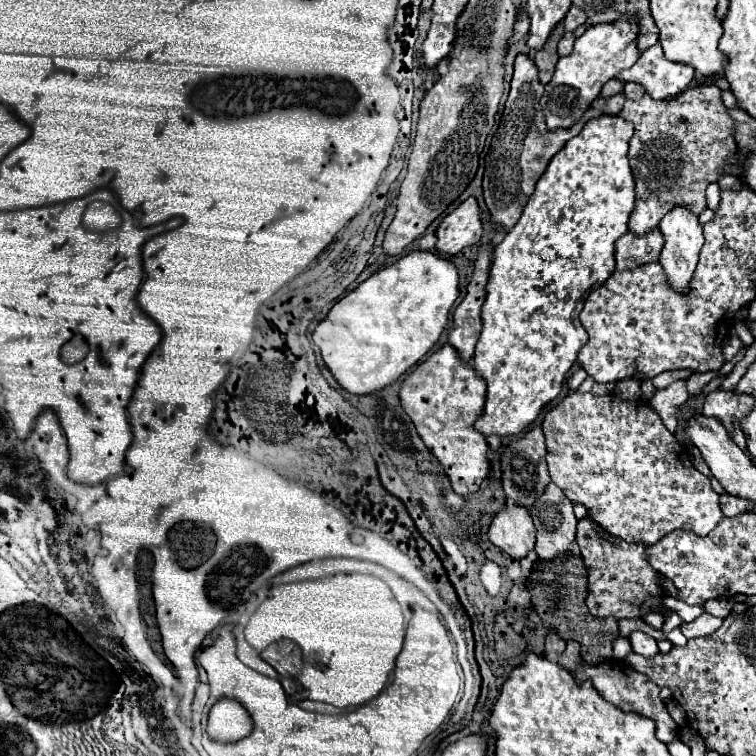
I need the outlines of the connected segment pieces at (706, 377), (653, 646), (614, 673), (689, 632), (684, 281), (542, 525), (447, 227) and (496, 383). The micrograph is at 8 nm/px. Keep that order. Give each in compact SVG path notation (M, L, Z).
M718 371L692 373L692 375L690 375L690 379L688 379L688 393L690 393L690 395L694 395L694 391L696 391L696 393L700 393L700 389L702 389L708 381L712 381L716 375L718 375Z
M634 631L634 633L630 635L630 643L632 643L634 653L638 653L638 655L642 655L642 657L656 657L656 653L660 653L656 639L650 637L650 635L646 635L646 633Z
M610 659L610 661L604 661L602 665L584 665L580 669L574 671L574 677L578 683L582 683L584 679L592 679L596 691L606 699L610 701L612 705L620 707L622 711L634 711L638 715L644 715L648 719L652 719L656 723L656 735L660 741L664 743L672 743L674 739L678 739L678 725L676 721L670 717L666 705L662 703L662 699L658 697L660 693L660 687L656 683L652 683L646 675L634 671L630 665L626 665L624 661L616 661L616 659Z
M702 613L698 619L694 619L692 623L682 623L682 633L692 639L692 637L702 637L708 633L714 633L720 625L722 625L722 617L714 617L710 613Z
M676 207L664 215L658 229L662 231L662 235L666 239L662 253L660 253L660 265L664 267L664 273L668 277L668 285L678 293L686 293L686 291L690 291L690 281L692 281L696 263L698 263L700 247L704 245L704 235L702 235L702 227L698 223L698 217L692 215L692 211L684 209L684 207Z
M548 483L544 495L532 505L530 515L536 525L538 559L556 559L570 551L578 521L572 503L568 503L568 497L560 487Z
M468 197L450 215L446 215L436 229L436 235L436 249L450 255L458 255L466 247L478 243L482 237L482 221L476 197Z
M618 115L590 119L580 135L572 137L548 163L522 217L494 249L490 281L486 285L488 295L482 305L482 333L472 357L474 369L488 385L484 413L474 423L484 435L502 437L522 433L538 417L540 409L558 397L578 351L588 343L588 333L578 315L588 291L602 285L614 273L614 241L628 231L628 219L636 199L634 177L628 165L632 129L632 123Z

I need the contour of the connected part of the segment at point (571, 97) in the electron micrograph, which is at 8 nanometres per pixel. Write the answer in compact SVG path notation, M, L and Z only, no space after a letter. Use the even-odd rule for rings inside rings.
M620 17L614 23L592 25L586 29L582 37L576 39L574 51L568 57L560 57L560 61L556 63L556 71L550 83L546 83L546 91L542 95L542 111L550 131L558 127L568 129L574 123L578 123L584 111L590 107L590 103L598 97L602 85L614 79L622 69L628 69L636 63L638 59L636 35L638 35L636 21Z

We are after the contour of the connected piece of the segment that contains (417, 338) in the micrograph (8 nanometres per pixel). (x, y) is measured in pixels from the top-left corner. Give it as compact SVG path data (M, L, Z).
M412 251L396 263L376 271L346 297L338 299L328 315L316 325L312 339L320 347L326 367L346 391L358 395L380 391L394 383L434 347L448 325L448 313L458 293L458 273L450 259L438 257L432 251Z

